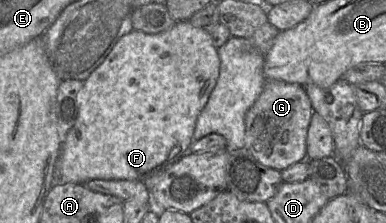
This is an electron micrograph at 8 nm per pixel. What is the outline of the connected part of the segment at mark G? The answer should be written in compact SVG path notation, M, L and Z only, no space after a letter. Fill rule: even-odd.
M266 80L260 96L245 116L245 148L260 164L279 171L306 160L306 139L313 112L311 101L303 86ZM285 131L288 131L289 137L284 143L282 135Z

